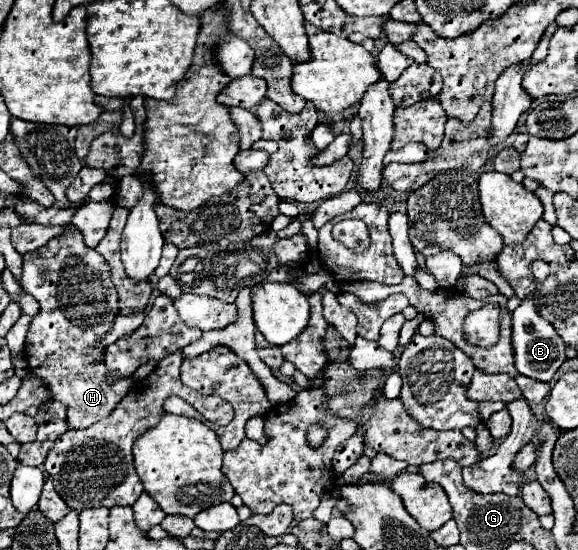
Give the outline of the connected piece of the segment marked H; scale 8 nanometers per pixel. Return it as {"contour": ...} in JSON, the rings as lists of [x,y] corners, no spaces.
{"contour":[[[78,229],[54,237],[48,245],[24,253],[20,283],[40,305],[58,305],[56,309],[40,309],[32,317],[26,335],[26,359],[32,375],[48,387],[54,401],[68,407],[68,427],[90,427],[108,417],[120,399],[130,391],[132,379],[108,379],[106,363],[102,361],[104,347],[96,343],[110,331],[118,307],[118,293],[110,281],[110,267],[104,257],[84,245]]]}

